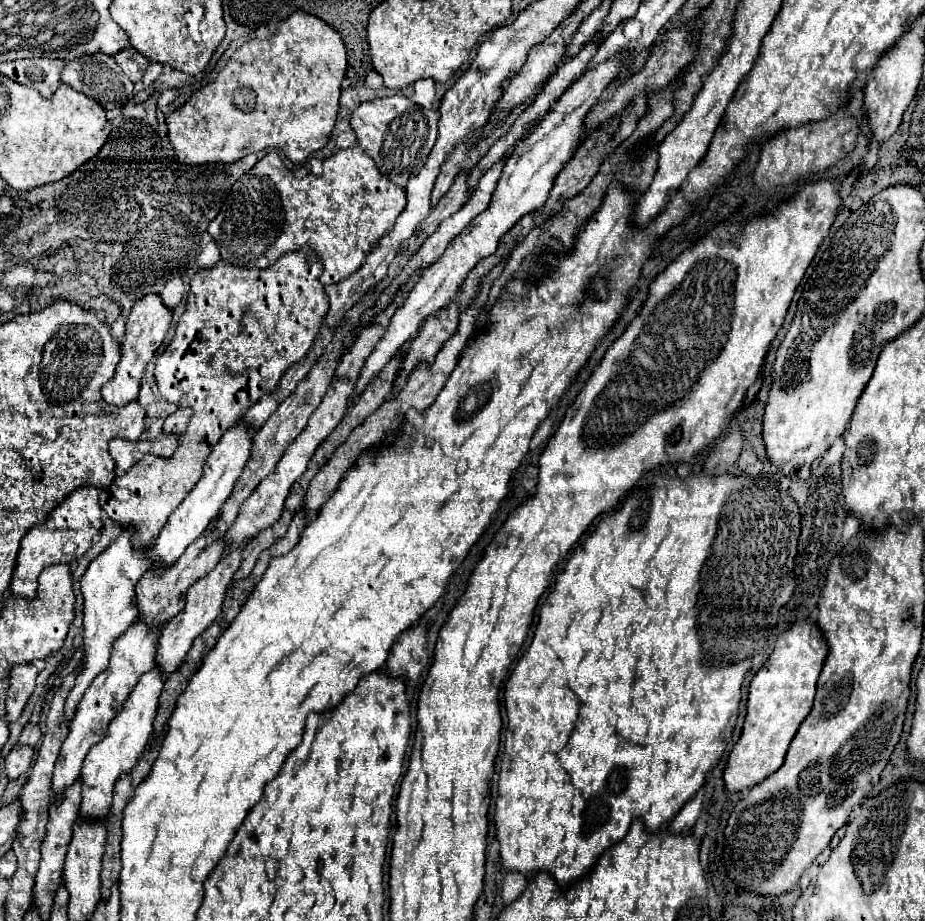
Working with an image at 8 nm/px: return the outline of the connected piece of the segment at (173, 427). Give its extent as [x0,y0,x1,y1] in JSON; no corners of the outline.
[164,408,192,434]

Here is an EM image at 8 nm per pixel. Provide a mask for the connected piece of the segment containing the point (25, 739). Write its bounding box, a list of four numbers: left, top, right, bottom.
[18,722,42,746]

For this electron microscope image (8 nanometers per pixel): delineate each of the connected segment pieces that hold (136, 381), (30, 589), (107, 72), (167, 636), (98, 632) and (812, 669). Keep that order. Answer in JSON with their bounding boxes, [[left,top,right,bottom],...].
[[102,294,172,408],[10,486,102,600],[62,54,134,110],[156,550,240,680],[64,532,148,722],[724,620,828,792]]

